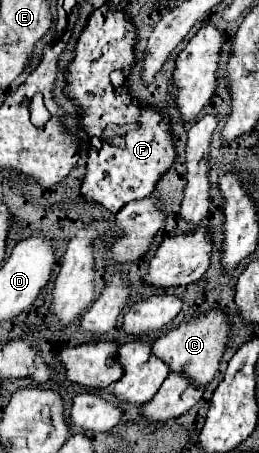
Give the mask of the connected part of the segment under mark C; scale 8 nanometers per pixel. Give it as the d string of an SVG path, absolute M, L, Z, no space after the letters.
M209 309L205 315L197 319L189 319L177 327L167 329L153 345L153 351L157 357L161 357L167 365L171 365L171 371L183 371L191 377L195 385L207 385L213 381L213 377L219 371L221 357L225 353L227 341L231 333L231 321L225 309Z

